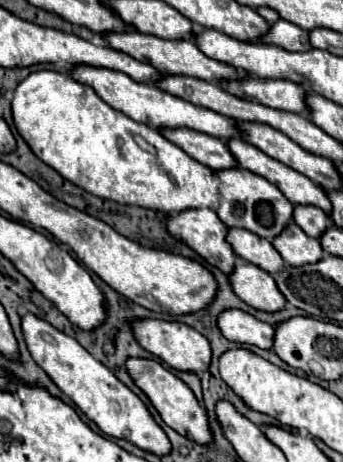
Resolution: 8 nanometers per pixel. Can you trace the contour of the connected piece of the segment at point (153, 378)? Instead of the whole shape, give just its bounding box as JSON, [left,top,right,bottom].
[125,358,211,444]

